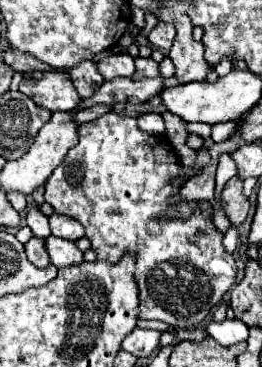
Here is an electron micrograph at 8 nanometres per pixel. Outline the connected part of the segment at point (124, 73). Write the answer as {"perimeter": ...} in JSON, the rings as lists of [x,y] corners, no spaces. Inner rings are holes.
{"perimeter":[[[116,53],[98,63],[98,71],[104,79],[114,77],[132,77],[134,75],[134,59],[128,53]]]}

